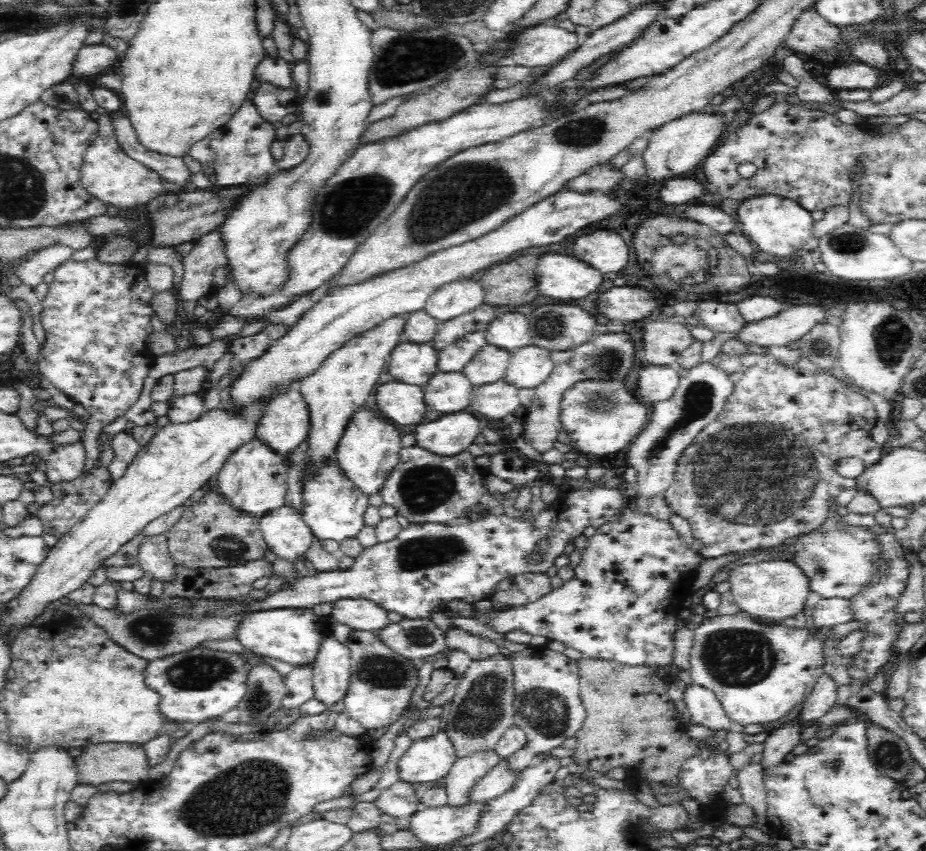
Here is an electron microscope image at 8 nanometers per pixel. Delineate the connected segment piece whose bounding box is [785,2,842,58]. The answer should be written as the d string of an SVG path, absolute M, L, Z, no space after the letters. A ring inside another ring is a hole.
M814 2L797 16L785 44L791 51L806 58L814 52L830 50L841 32L840 27L831 25L818 14L817 2Z

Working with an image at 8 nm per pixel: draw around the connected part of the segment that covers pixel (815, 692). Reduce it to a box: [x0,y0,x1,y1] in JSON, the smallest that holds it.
[801,667,838,727]

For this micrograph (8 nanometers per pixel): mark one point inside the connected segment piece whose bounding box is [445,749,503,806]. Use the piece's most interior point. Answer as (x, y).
(466, 771)

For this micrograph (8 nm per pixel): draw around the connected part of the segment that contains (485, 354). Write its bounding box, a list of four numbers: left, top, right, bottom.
[463,346,511,387]

